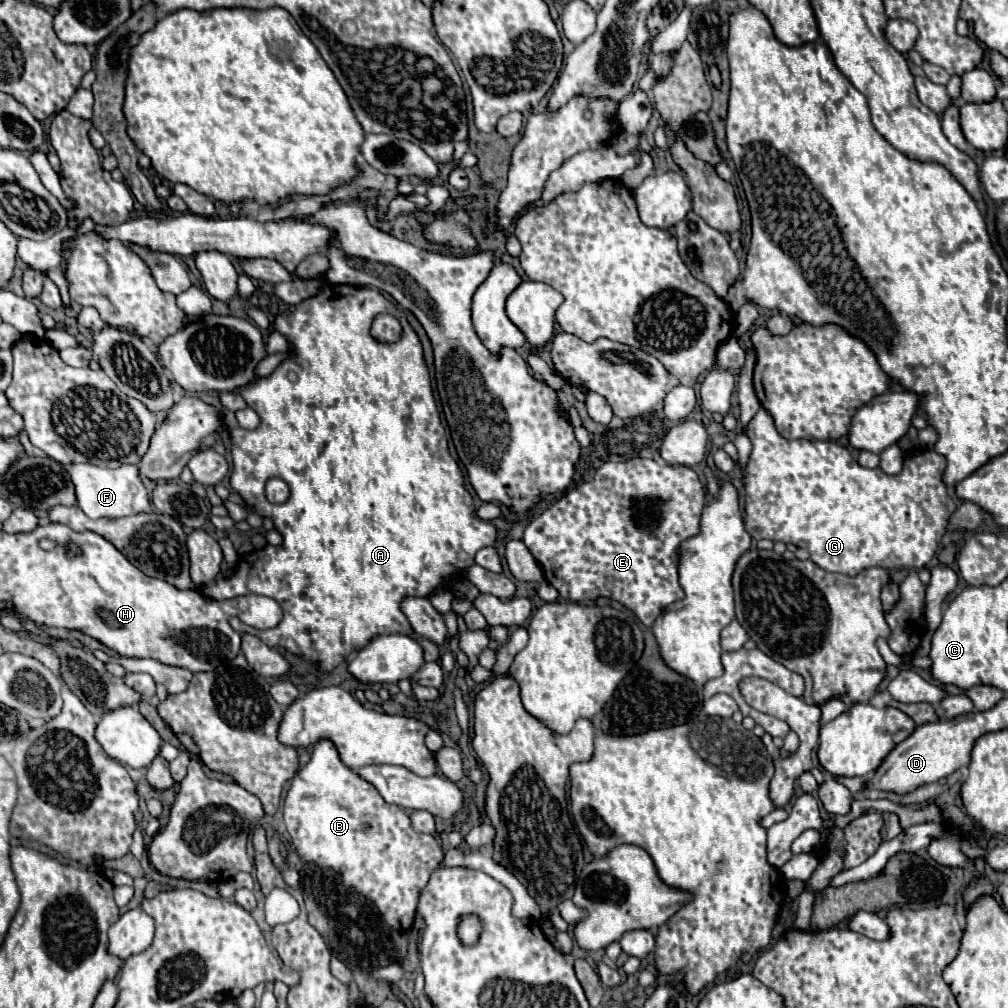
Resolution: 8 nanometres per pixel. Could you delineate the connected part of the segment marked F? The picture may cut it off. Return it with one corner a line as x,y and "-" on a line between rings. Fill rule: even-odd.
70,464
68,474
76,488
76,498
80,510
88,518
122,518
138,512
150,512
148,492
140,480
138,466
118,466
118,468
100,468
94,464

